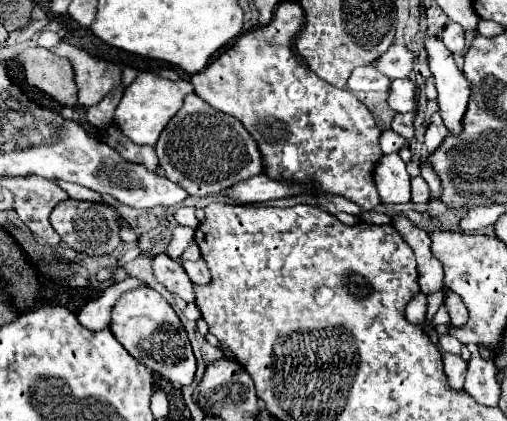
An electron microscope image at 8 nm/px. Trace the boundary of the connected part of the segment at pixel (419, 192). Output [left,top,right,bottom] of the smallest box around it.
[412,177,430,203]

